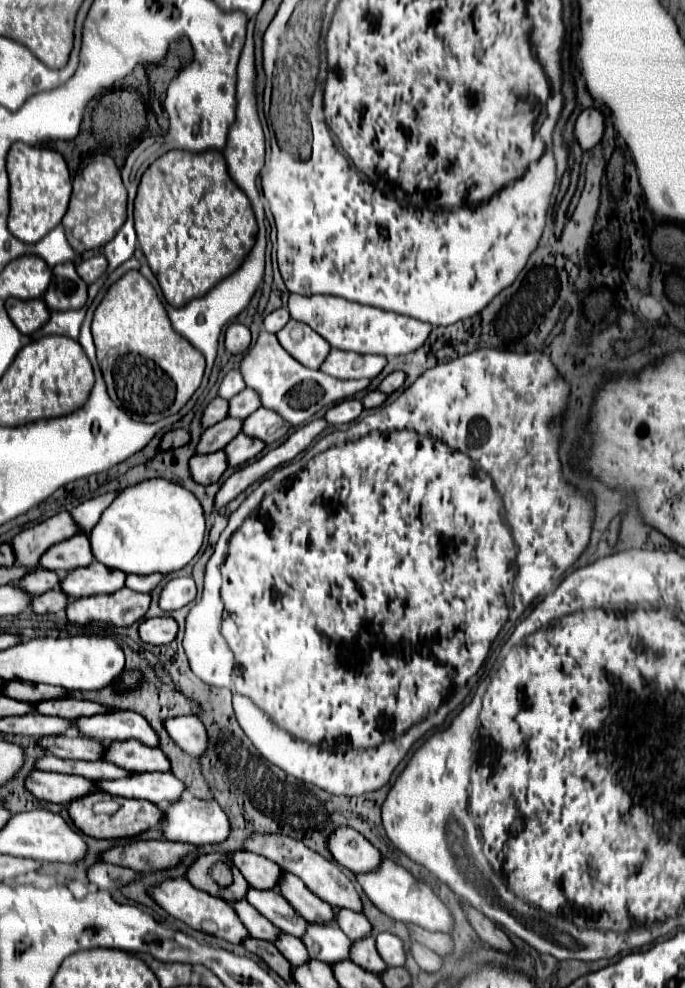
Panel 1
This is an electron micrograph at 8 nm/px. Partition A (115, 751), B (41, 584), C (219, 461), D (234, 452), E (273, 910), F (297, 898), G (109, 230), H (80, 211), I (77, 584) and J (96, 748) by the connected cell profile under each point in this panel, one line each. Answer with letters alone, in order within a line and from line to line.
A
B
C
D
E
F
G H
I
J

